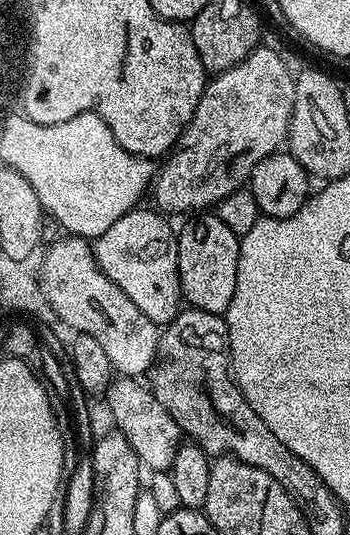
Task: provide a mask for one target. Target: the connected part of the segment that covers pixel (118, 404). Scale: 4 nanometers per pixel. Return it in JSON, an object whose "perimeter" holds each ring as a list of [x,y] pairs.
{"perimeter":[[[119,376],[112,381],[111,389],[105,395],[105,403],[111,409],[114,429],[129,440],[133,452],[148,471],[170,471],[181,445],[181,431],[177,420],[157,400],[152,391],[135,376]]]}

